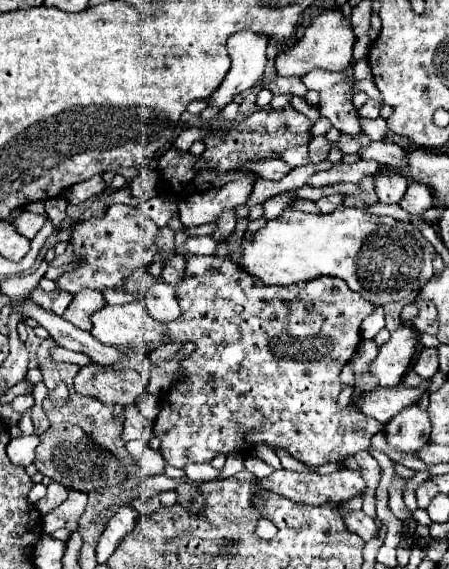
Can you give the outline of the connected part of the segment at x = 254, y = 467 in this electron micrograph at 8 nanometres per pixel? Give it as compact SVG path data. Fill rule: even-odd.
M247 456L247 458L245 458L245 468L247 468L251 474L255 474L257 478L265 478L267 474L273 474L273 466L269 466L267 462L259 460L257 456Z

